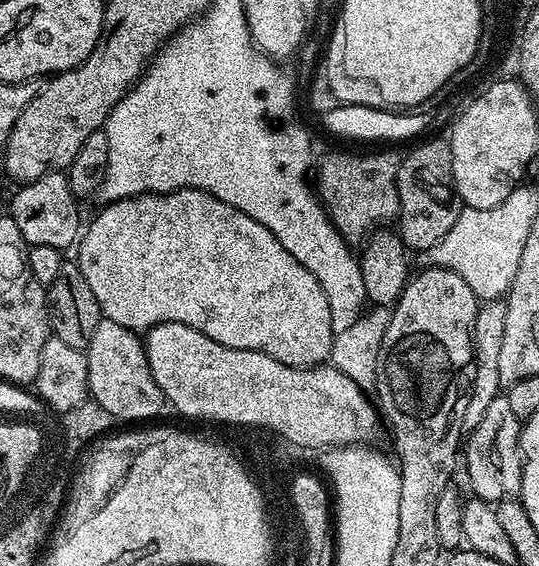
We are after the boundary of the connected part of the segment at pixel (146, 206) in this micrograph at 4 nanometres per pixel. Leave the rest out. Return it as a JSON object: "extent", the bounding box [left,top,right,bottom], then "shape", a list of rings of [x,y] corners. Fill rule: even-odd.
{"extent":[77,189,336,369],"shape":[[[178,189],[172,193],[143,193],[139,197],[126,197],[120,201],[113,201],[102,206],[104,209],[91,221],[91,226],[82,230],[77,242],[79,258],[77,264],[81,275],[85,275],[85,283],[93,290],[93,296],[97,298],[99,312],[104,318],[113,323],[121,323],[121,327],[146,331],[161,323],[185,323],[185,327],[193,327],[209,339],[221,343],[225,347],[244,349],[245,351],[261,351],[277,363],[285,363],[289,367],[298,369],[312,369],[315,365],[322,365],[330,358],[331,341],[336,333],[329,319],[329,299],[325,299],[325,291],[321,291],[321,283],[277,243],[277,239],[257,219],[245,215],[245,211],[237,211],[237,207],[229,207],[221,199],[209,195],[200,189]]]}

